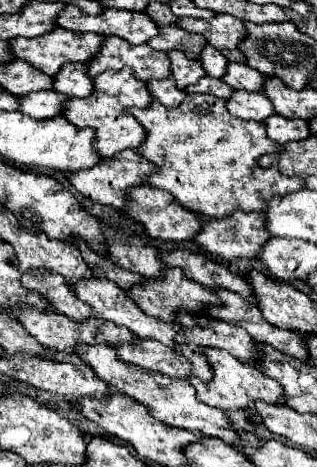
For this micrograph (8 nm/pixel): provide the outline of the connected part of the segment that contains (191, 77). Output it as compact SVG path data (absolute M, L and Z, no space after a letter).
M169 50L167 56L171 60L171 76L175 78L179 90L187 88L189 84L195 84L199 78L205 76L205 70L201 68L199 60L189 60L179 50Z

